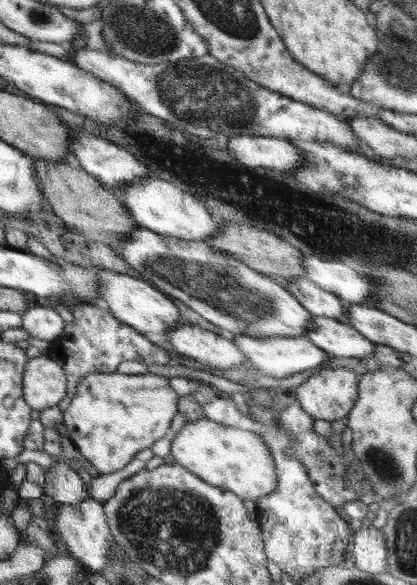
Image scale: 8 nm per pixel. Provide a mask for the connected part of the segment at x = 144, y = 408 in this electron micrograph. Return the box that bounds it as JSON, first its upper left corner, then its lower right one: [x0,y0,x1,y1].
[63,372,179,475]

